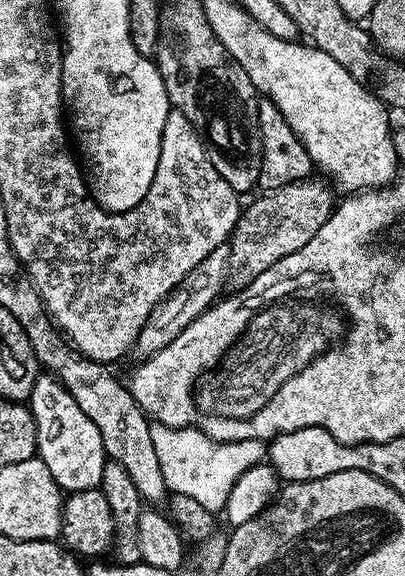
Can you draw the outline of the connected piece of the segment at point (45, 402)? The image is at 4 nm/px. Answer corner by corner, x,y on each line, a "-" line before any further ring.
41,374
32,387
27,406
32,410
36,422
36,453
50,470
56,484
69,494
98,489
107,461
102,434
95,422
80,410
75,398
53,376

